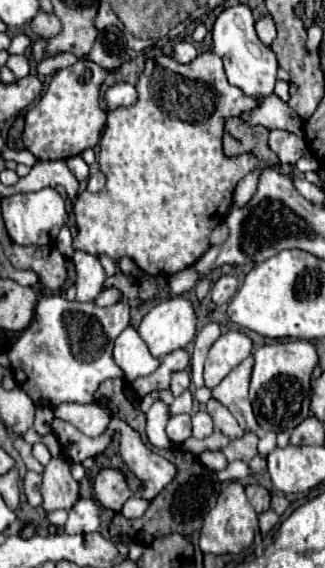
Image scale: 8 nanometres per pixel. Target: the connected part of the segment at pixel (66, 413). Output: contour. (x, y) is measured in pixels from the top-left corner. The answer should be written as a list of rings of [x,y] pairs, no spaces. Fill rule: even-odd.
[[[61,404],[55,410],[55,416],[79,428],[85,436],[99,436],[109,426],[111,414],[101,404]]]

